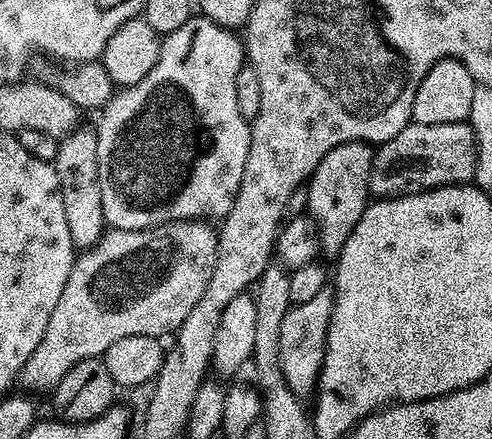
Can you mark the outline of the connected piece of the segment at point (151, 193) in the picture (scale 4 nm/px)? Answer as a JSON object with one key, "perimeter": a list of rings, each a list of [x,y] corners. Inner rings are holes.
{"perimeter":[[[204,17],[187,20],[175,33],[164,36],[159,49],[159,61],[155,61],[155,69],[130,87],[122,87],[114,93],[109,104],[99,112],[101,120],[95,123],[97,148],[99,149],[99,190],[103,196],[103,217],[106,224],[114,231],[138,231],[148,227],[158,227],[161,223],[174,223],[180,219],[198,221],[220,221],[235,205],[235,197],[239,193],[239,181],[243,181],[243,169],[247,165],[247,153],[251,149],[250,120],[239,113],[239,100],[235,98],[235,77],[239,77],[239,69],[246,62],[247,56],[242,40],[237,39],[228,27],[215,25],[215,21]]]}

